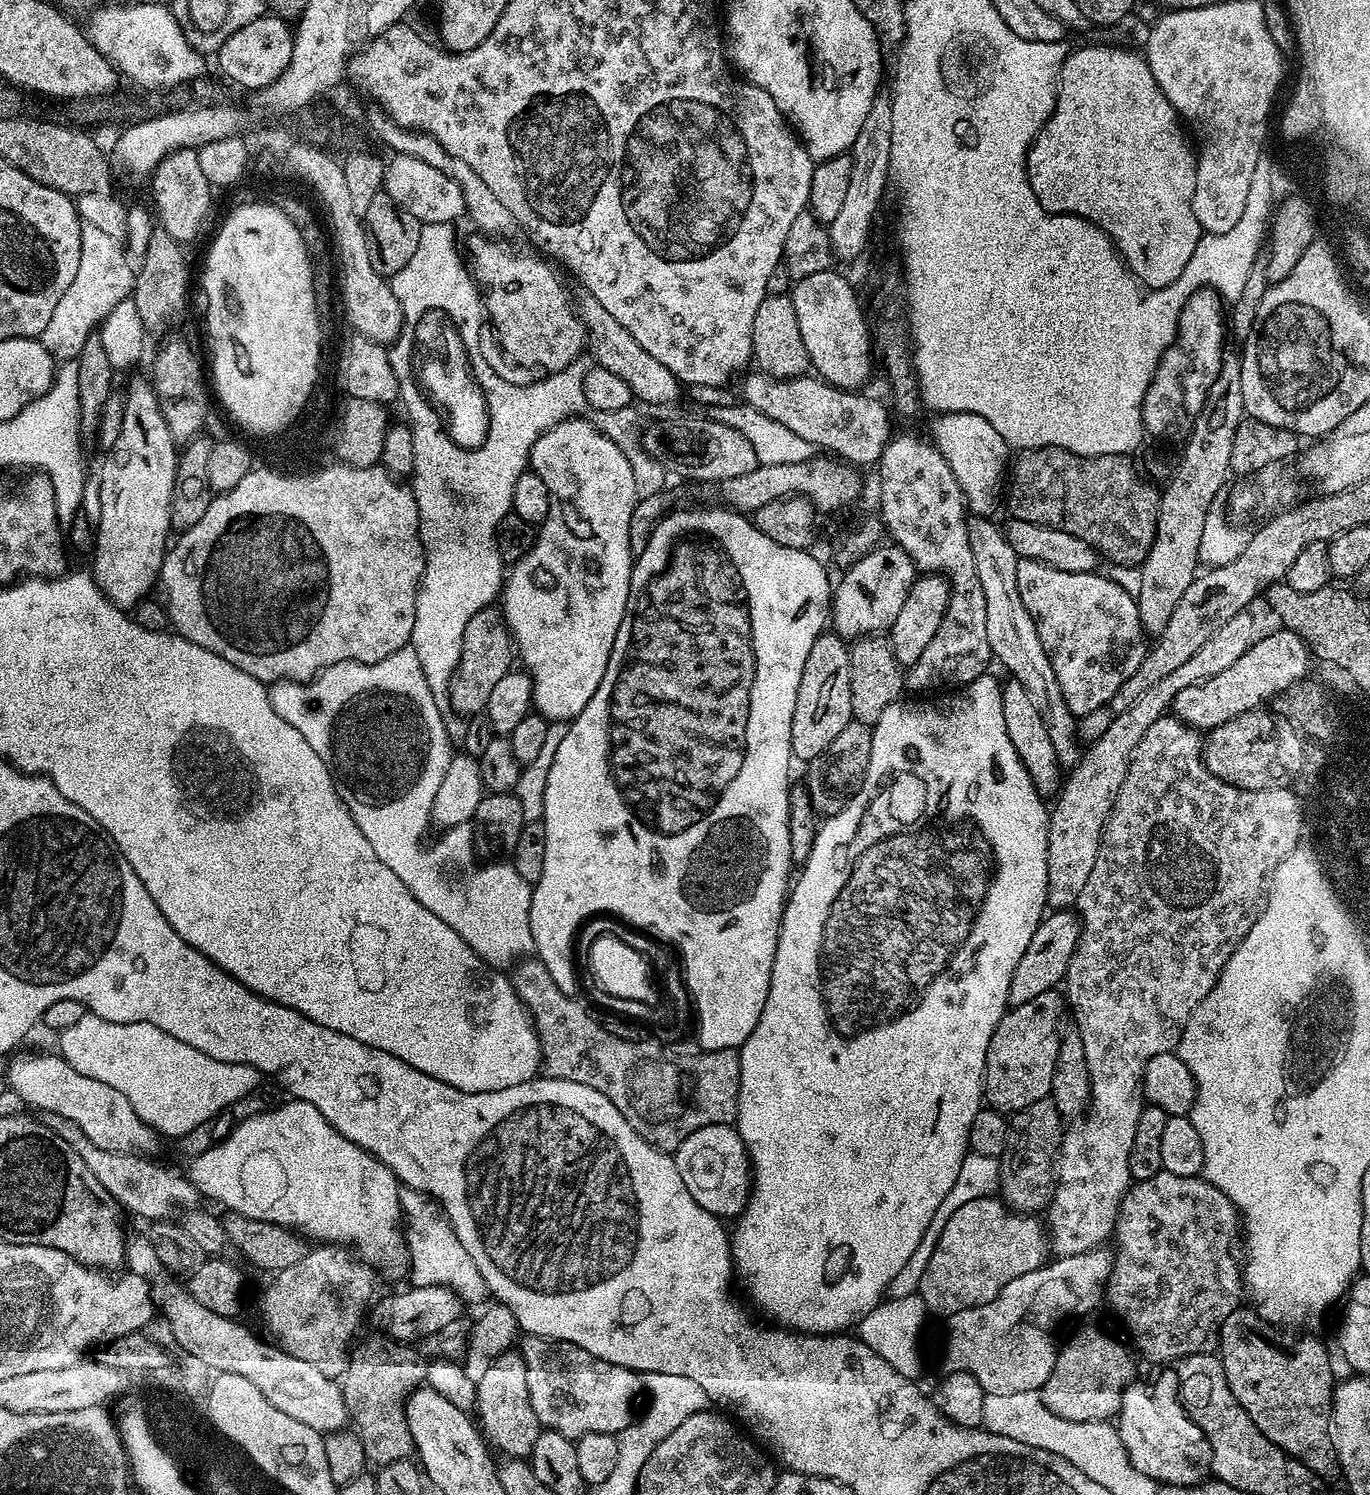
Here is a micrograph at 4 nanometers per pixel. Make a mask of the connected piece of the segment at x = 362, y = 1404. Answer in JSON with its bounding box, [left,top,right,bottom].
[342,1334,425,1466]

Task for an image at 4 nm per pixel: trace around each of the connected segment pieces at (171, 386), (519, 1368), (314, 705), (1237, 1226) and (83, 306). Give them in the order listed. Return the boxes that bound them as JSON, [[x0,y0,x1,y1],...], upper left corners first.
[[150,340,210,446],[474,1350,542,1458],[270,646,533,966],[1106,1170,1242,1364],[42,223,123,361]]

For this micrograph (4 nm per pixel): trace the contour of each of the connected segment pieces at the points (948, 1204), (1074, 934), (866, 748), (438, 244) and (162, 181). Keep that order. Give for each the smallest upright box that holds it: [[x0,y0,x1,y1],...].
[[886,1151,1000,1300],[1008,910,1080,1008],[806,719,872,818],[390,224,482,316],[150,148,214,242]]

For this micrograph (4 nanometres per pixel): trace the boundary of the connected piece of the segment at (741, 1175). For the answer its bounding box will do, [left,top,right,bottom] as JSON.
[678,1123,750,1218]

